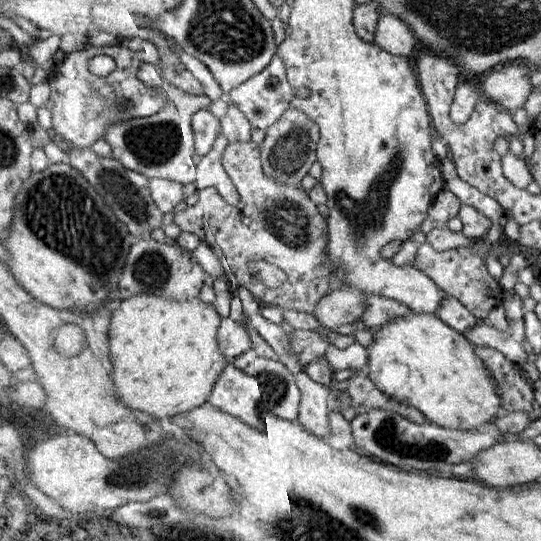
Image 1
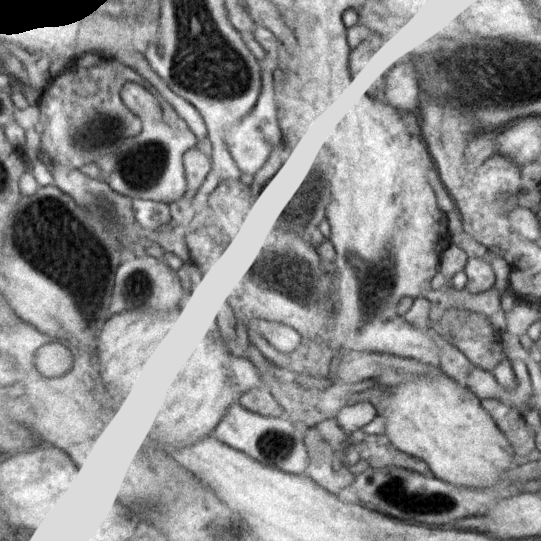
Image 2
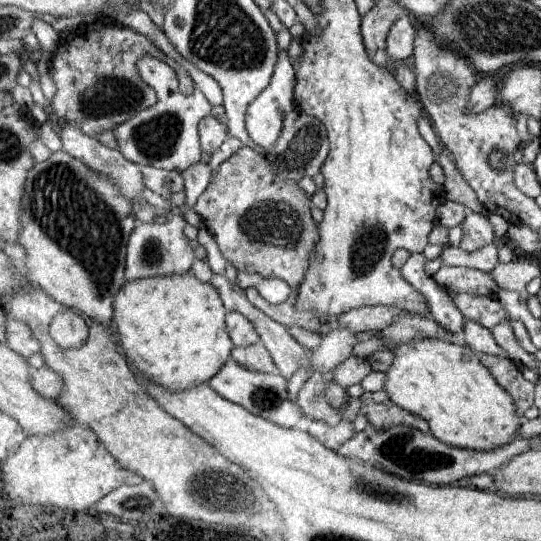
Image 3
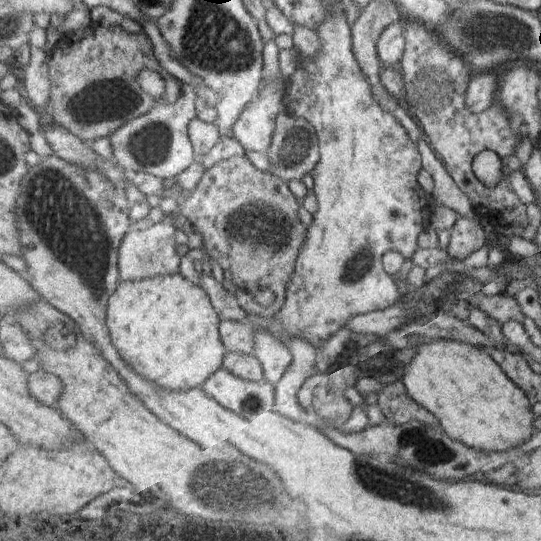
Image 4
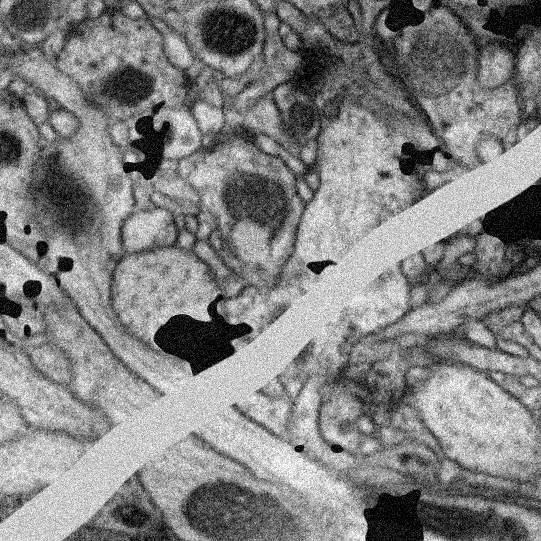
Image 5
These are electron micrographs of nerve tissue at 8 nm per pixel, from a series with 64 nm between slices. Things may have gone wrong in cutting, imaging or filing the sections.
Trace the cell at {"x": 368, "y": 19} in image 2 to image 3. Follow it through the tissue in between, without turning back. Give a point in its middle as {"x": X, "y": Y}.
{"x": 425, "y": 2}

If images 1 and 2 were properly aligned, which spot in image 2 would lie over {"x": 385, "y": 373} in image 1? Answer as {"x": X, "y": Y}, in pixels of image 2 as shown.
{"x": 391, "y": 428}

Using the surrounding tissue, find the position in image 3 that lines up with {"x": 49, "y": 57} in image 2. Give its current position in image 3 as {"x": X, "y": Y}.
{"x": 58, "y": 22}

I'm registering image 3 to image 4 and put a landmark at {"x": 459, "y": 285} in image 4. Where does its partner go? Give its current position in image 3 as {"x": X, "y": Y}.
{"x": 469, "y": 279}

